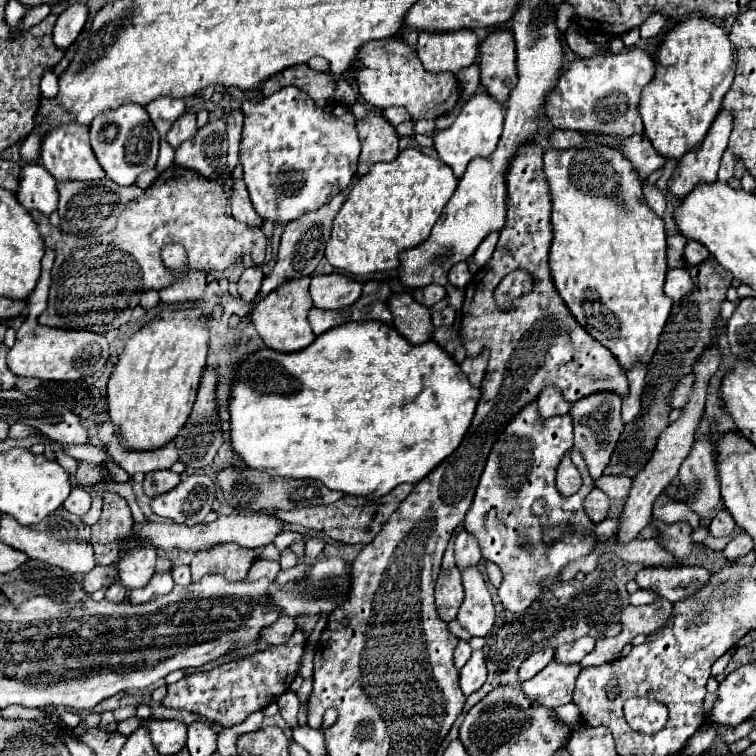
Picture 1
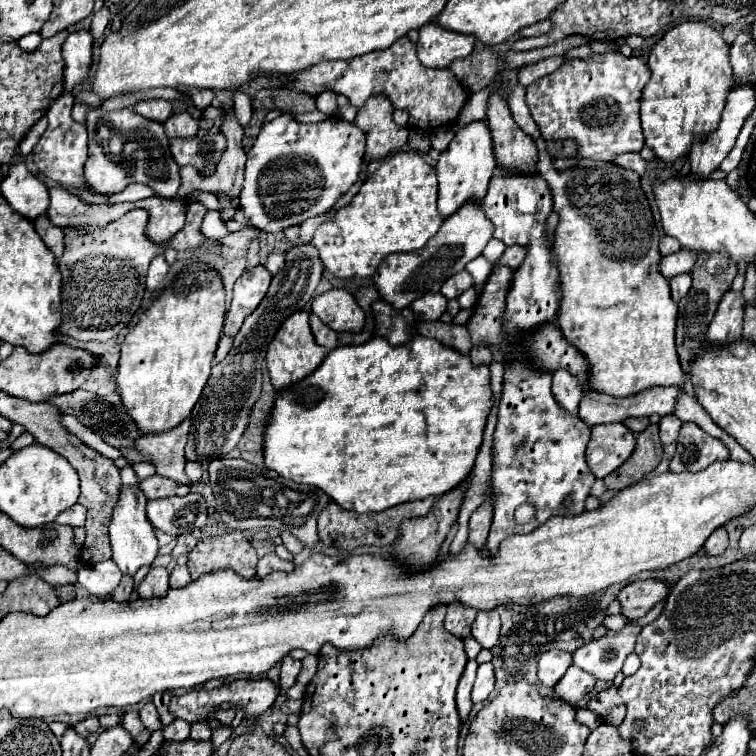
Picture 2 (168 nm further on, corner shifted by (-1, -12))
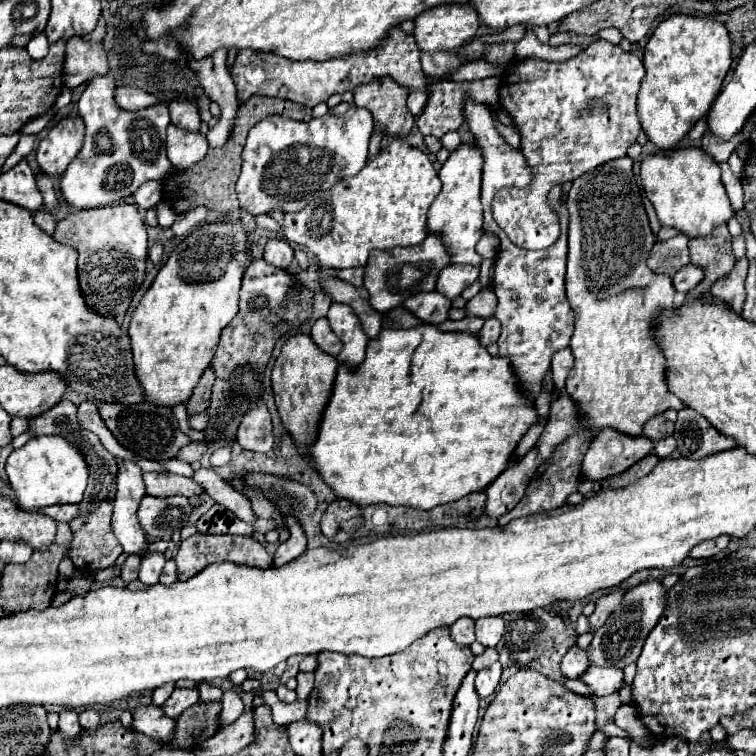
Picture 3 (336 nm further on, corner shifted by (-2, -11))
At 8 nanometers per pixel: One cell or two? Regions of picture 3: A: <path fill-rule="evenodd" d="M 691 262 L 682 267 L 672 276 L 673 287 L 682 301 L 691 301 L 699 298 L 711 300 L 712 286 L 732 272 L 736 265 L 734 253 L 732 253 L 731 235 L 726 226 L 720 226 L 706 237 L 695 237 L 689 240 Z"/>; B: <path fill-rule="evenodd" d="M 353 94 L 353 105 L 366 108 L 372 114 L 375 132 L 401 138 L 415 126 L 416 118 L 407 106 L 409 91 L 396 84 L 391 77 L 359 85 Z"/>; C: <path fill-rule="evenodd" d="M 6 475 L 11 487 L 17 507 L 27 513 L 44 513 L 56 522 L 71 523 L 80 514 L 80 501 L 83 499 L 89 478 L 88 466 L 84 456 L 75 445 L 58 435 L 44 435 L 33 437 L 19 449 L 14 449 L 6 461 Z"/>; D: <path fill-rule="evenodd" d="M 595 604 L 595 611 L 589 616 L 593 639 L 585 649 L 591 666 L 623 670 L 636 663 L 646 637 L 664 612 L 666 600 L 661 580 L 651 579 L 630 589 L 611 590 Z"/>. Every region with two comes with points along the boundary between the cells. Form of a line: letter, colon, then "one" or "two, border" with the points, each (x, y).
A: two, border (691, 263), (694, 263), (703, 272), (703, 276), (691, 289), (681, 295)
B: one
C: two, border (77, 504), (51, 504), (45, 506), (40, 511)
D: two, border (628, 589), (624, 593), (621, 602), (599, 628), (592, 633)

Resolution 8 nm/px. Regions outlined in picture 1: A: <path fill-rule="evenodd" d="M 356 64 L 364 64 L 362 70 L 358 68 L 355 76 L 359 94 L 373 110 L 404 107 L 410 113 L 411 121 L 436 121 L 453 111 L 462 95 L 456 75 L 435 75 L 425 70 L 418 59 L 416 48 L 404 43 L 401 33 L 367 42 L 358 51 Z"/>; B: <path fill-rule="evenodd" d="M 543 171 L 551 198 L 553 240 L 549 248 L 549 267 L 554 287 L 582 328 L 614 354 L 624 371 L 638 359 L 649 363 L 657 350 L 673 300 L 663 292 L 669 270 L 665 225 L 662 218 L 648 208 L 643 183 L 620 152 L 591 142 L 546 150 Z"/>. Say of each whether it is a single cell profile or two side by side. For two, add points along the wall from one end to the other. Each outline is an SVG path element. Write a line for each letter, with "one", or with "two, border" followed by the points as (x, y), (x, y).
A: one
B: one

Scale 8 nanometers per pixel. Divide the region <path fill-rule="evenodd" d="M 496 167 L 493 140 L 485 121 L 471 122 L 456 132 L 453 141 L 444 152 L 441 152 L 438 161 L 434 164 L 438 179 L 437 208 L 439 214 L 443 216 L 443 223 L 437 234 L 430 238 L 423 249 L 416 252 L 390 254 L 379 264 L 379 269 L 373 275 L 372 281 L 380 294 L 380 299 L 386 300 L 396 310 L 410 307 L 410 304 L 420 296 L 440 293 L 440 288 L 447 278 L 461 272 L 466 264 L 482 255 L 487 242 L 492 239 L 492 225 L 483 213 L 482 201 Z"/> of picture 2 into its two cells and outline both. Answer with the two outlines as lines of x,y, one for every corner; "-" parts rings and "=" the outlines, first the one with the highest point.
485,121
471,122
456,132
453,141
434,164
438,179
437,208
443,219
455,214
467,202
482,203
496,167
493,140
=
474,201
467,202
467,204
464,204
455,214
449,216
449,218
444,218
437,234
430,238
426,247
416,252
388,255
383,262
379,264
379,269
377,269
377,272
373,275
373,285
376,287
376,290
378,290
380,299
386,300
388,304
391,304
391,307
396,310
410,307
410,304
418,300
420,296
429,293
440,293
440,288
443,283
445,283
445,280
453,276
453,274
464,270
466,264
477,258
477,256
482,255
487,242
491,239
492,225
483,213
482,203
474,203

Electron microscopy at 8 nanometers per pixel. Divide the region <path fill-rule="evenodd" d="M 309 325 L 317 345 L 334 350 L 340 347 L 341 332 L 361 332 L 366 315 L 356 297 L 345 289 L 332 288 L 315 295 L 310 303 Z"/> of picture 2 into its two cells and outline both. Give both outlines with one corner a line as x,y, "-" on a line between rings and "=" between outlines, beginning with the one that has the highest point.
332,288
315,295
310,303
312,313
335,332
361,332
366,315
356,297
345,289
=
310,313
309,325
313,333
313,337
317,345
328,348
328,350
334,350
340,347
340,334
335,330
326,326
317,315

